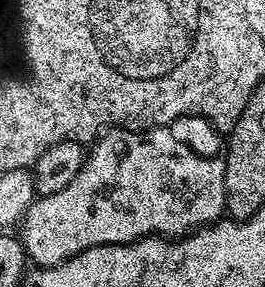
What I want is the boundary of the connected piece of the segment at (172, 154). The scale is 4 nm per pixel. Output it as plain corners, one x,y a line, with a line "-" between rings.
124,128
106,129
88,147
85,162
82,164
81,170
75,176
75,180
71,180
71,184
67,184
67,188
59,188
59,192
55,192
54,194
40,195
40,197
29,205
29,211
25,213
24,218
19,223
19,237
28,261
36,264
38,267
58,266
59,263
66,262
68,258
74,258
76,254
92,246
136,242
139,238
147,238
150,236
188,236
194,230
200,230
202,226
207,226
211,222
218,221
226,213
224,157
217,156
217,158
208,158
207,155
200,154
197,150
192,150
187,143
180,142
171,131
172,129
169,128
154,128
152,130
142,130
138,133
138,131
126,130

